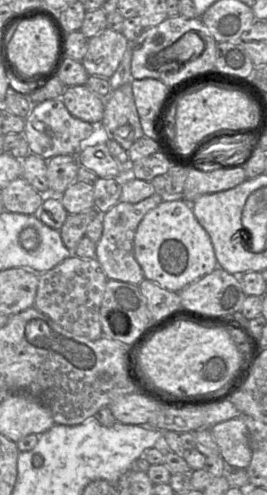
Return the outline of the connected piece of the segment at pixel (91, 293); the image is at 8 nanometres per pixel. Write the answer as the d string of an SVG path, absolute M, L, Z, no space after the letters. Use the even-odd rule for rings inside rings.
M71 255L51 270L39 274L34 306L65 330L89 340L98 340L103 337L100 307L107 281L97 259Z

